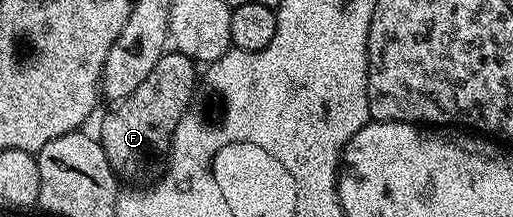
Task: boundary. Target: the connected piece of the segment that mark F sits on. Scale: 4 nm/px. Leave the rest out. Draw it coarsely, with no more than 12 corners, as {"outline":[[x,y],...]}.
{"outline":[[167,51],[96,136],[123,182],[150,183],[200,69]]}

